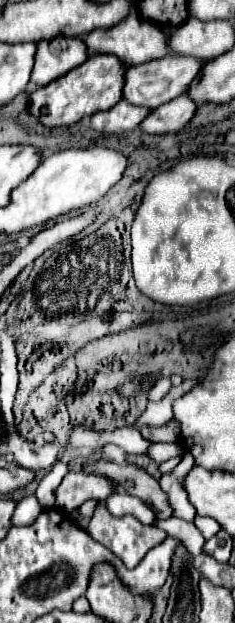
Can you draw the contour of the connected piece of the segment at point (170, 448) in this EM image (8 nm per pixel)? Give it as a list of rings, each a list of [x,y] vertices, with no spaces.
[[[154,443],[148,449],[148,457],[156,463],[162,463],[170,457],[178,457],[178,453],[184,453],[184,449],[180,449],[176,443]]]

